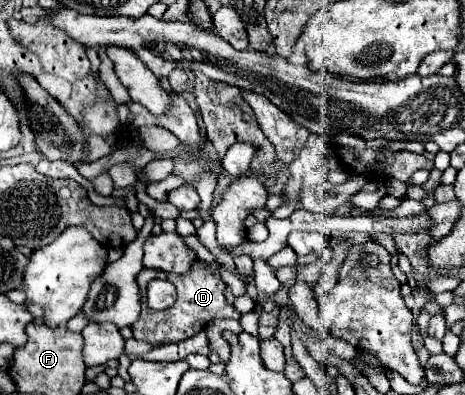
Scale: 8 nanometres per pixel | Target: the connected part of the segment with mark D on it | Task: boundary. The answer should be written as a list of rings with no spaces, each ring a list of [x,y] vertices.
[[[196,261],[188,275],[174,275],[174,273],[166,275],[166,279],[170,283],[174,283],[176,291],[178,291],[178,299],[176,299],[174,307],[170,307],[166,311],[152,311],[150,307],[146,307],[146,285],[150,279],[154,279],[154,269],[142,269],[138,275],[138,287],[140,287],[140,295],[142,295],[142,313],[140,313],[138,321],[132,325],[134,339],[140,339],[140,341],[146,341],[152,345],[164,345],[164,343],[176,343],[176,341],[188,339],[188,337],[200,333],[208,321],[218,319],[220,313],[224,311],[224,307],[228,305],[228,301],[224,297],[224,289],[226,289],[224,281],[204,261]]]

